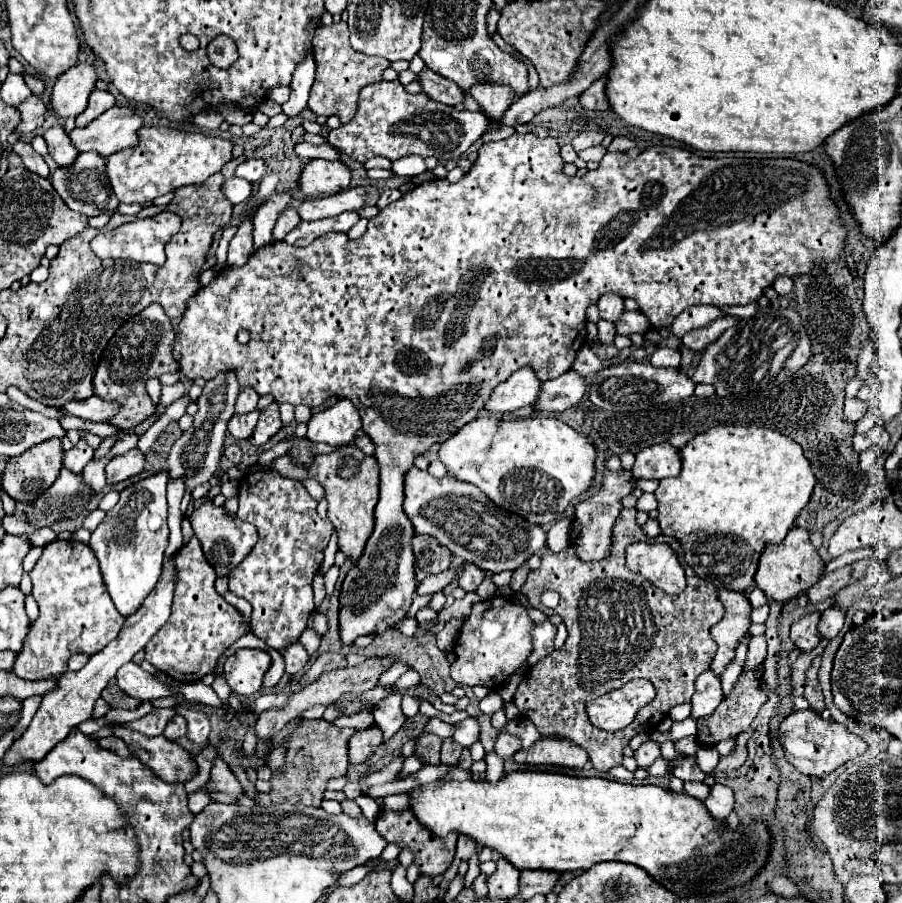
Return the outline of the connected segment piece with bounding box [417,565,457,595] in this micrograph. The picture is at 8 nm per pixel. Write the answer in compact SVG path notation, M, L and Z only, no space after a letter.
M453 565L451 571L443 571L443 573L437 573L437 575L425 577L425 579L417 585L417 595L427 595L427 593L437 593L437 591L441 591L445 585L451 583L455 571L457 571L457 567Z

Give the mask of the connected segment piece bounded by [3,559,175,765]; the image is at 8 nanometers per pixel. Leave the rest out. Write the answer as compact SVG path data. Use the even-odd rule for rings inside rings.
M165 559L163 563L163 575L155 589L147 595L143 605L125 619L121 633L115 641L111 641L107 647L103 647L99 653L91 655L87 665L81 671L67 671L57 679L57 687L43 695L43 701L31 721L31 725L25 729L25 733L11 745L11 749L5 753L3 761L7 765L15 765L19 761L39 761L43 759L59 741L63 741L73 727L79 723L91 719L91 711L95 701L101 697L101 691L107 687L107 683L115 677L117 669L133 659L137 651L141 651L147 641L163 627L163 623L169 619L171 613L171 599L175 589L175 571L173 571L173 559Z

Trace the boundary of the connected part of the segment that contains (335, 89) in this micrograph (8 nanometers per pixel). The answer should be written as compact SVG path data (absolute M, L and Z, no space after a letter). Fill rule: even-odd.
M345 21L333 23L329 27L321 25L315 31L313 57L317 63L317 77L315 77L315 83L311 87L311 97L309 97L307 107L315 115L325 115L325 117L337 115L341 119L341 123L347 123L353 119L353 115L357 111L359 89L369 85L369 83L381 81L381 73L389 67L389 61L383 57L367 57L365 53L351 49L349 29L347 29Z

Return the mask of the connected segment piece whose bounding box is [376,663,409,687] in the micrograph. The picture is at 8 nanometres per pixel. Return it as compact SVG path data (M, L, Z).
M395 663L381 675L376 683L376 687L392 686L406 671L408 671L408 669L409 667L407 667L404 663Z

